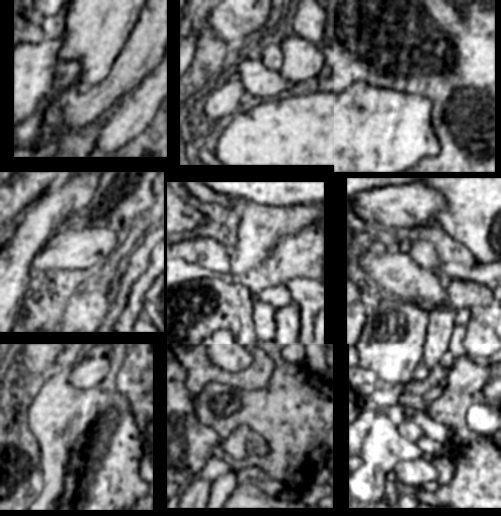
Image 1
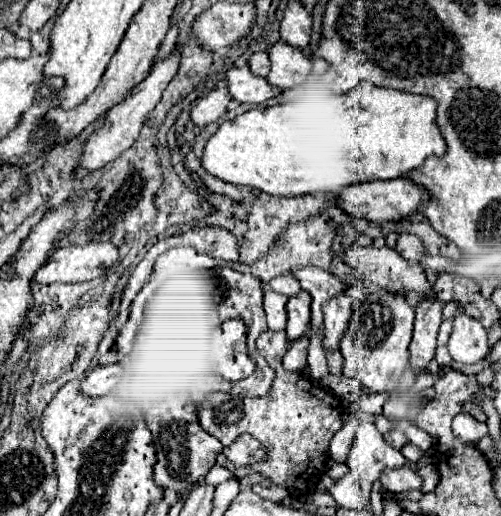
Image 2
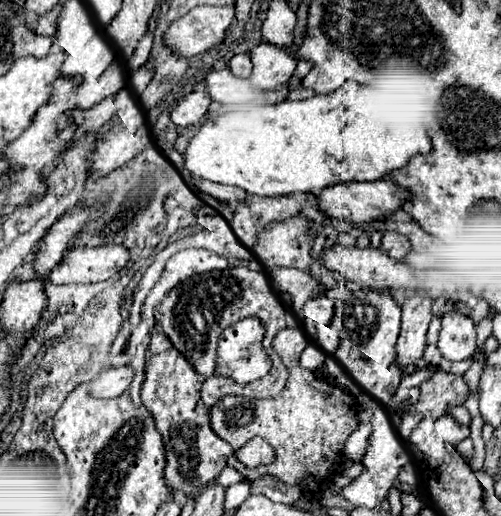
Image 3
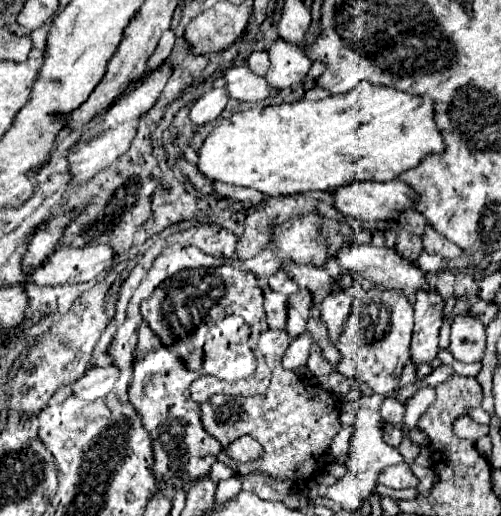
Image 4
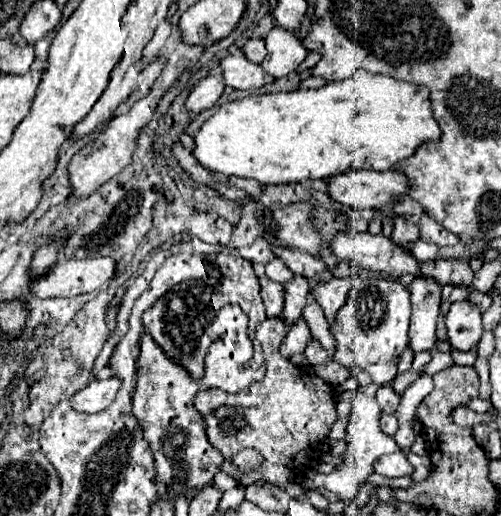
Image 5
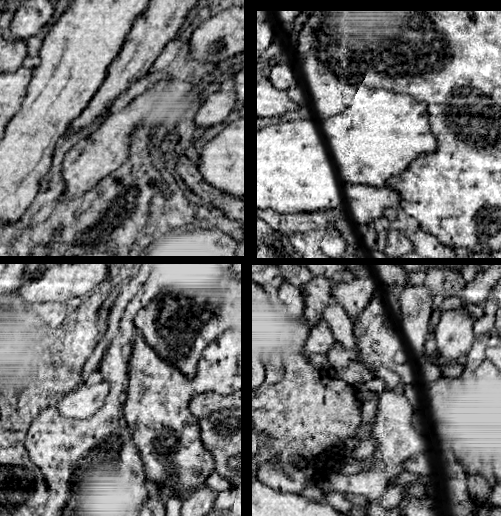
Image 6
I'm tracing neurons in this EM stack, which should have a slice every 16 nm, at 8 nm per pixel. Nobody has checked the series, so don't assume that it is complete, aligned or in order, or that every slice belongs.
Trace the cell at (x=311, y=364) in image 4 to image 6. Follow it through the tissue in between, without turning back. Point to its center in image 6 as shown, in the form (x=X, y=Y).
(x=339, y=357)

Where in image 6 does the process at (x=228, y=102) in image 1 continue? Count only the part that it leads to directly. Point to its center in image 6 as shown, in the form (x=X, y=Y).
(x=216, y=108)

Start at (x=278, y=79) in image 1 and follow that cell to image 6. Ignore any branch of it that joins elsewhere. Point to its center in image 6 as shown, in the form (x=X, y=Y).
(x=264, y=101)

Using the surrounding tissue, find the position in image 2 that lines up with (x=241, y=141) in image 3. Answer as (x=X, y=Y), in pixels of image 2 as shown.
(x=257, y=140)

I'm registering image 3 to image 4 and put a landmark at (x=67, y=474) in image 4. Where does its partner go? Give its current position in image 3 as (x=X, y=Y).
(x=80, y=476)

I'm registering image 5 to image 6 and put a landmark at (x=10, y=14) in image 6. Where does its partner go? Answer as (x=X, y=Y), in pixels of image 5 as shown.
(x=18, y=17)

